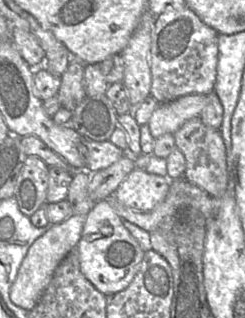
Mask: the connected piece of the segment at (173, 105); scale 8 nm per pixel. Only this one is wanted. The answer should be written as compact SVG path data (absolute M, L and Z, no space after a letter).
M190 94L159 104L148 122L152 137L156 139L164 134L174 134L186 121L200 117L206 97L202 94Z

